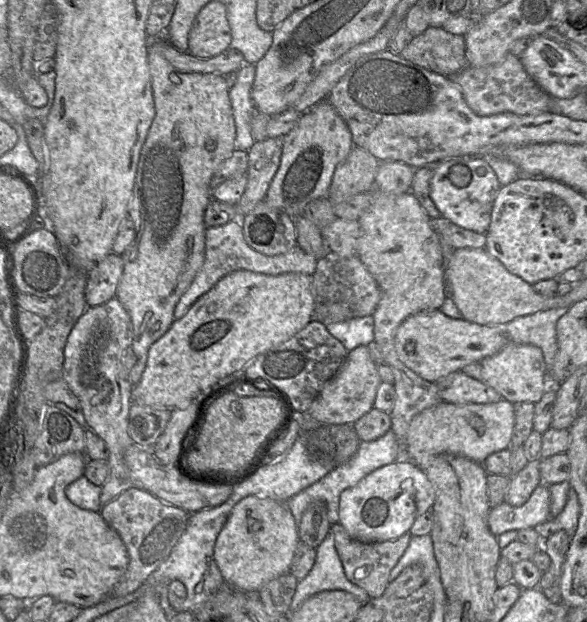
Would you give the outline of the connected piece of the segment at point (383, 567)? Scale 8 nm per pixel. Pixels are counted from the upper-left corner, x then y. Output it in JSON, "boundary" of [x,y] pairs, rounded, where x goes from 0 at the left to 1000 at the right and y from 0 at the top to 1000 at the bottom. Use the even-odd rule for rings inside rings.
{"boundary":[[[574,841],[564,846],[571,881],[581,900],[589,929],[620,947],[630,961],[652,958],[663,939],[663,923],[693,883],[702,860],[698,855],[675,868],[652,871],[617,871],[600,865],[588,849]]]}

